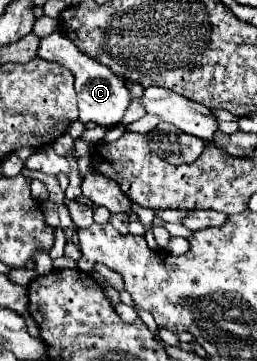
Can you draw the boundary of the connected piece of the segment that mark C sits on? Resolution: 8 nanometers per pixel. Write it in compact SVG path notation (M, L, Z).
M57 31L47 35L47 37L41 37L37 57L45 59L45 61L59 63L59 65L73 71L73 75L75 75L75 91L77 91L77 97L79 97L77 99L79 101L79 117L81 117L83 123L93 121L95 125L101 125L101 127L107 127L107 129L121 123L123 113L131 103L131 93L127 91L125 83L117 75L113 75L113 71L109 71L105 65L93 61L91 57L83 55L75 47L75 43L71 39L67 39L65 35L61 35Z

